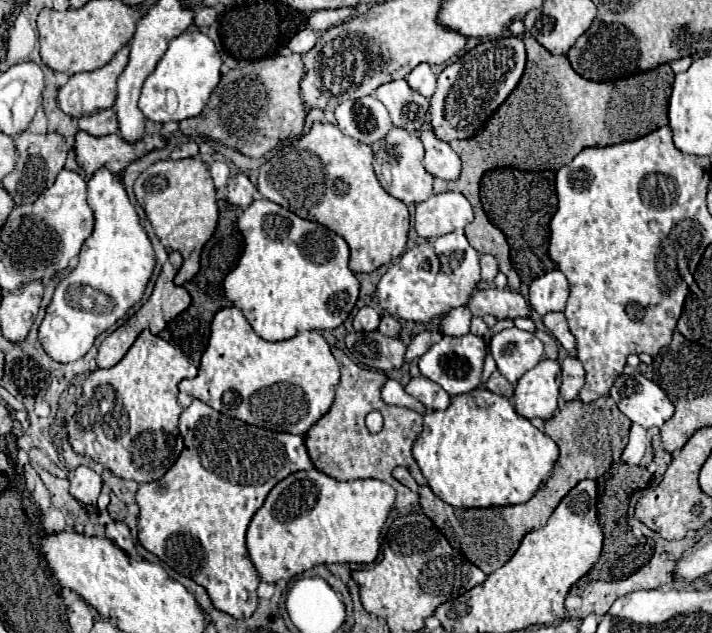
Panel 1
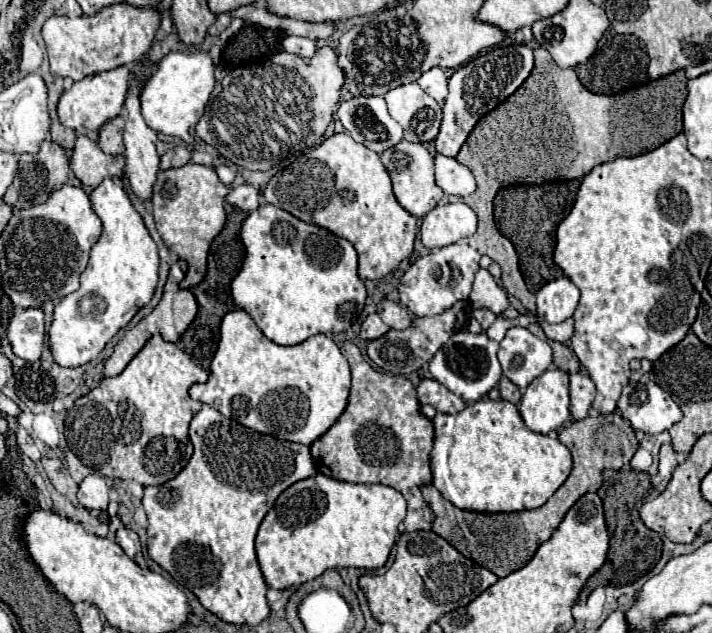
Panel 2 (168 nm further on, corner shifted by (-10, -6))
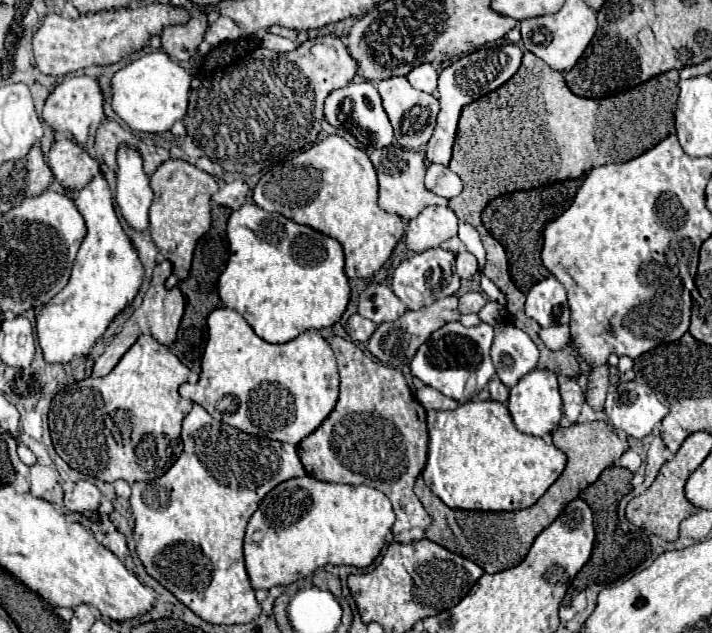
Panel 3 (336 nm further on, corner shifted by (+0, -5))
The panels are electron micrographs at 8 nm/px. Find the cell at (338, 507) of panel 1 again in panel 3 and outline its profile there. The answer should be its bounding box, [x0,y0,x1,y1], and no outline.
[243,475,395,587]

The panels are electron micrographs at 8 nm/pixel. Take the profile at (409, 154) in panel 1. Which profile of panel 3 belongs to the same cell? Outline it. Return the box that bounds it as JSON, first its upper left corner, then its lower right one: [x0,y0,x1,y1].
[369,145,448,219]

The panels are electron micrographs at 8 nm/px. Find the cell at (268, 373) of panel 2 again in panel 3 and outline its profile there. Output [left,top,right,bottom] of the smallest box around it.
[181,307,339,445]

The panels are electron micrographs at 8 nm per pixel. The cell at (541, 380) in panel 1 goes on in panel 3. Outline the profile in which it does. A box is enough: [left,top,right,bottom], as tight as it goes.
[507,369,563,437]

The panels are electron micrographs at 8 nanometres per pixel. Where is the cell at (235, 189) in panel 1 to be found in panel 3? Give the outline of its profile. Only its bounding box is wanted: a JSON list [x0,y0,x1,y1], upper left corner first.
[213,179,247,209]

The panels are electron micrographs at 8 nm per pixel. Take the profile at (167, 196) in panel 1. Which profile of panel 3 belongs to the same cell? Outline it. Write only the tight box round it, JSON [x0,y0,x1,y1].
[149,159,219,289]

